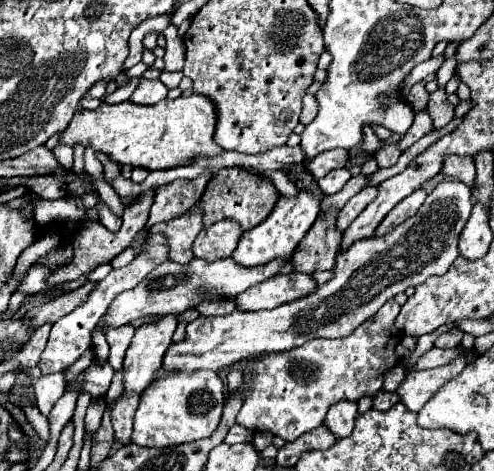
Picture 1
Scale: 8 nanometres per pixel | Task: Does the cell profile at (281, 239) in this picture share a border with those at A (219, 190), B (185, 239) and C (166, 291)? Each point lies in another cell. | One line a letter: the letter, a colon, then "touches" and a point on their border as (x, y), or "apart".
A: touches (265, 217)
B: apart
C: touches (259, 265)

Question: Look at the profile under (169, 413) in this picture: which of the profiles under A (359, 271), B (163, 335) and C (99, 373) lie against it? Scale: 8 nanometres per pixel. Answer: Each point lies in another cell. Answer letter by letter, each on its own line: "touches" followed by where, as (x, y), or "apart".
A: touches (190, 371)
B: touches (151, 383)
C: apart

